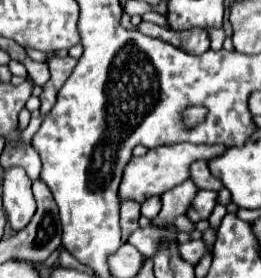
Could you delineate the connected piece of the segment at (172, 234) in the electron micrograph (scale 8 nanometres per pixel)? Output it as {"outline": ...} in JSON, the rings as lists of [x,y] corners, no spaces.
{"outline":[[[146,227],[146,229],[136,229],[130,237],[128,243],[134,245],[144,257],[154,257],[158,253],[158,245],[168,239],[176,241],[176,231],[160,231],[156,227]]]}

